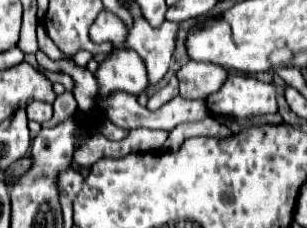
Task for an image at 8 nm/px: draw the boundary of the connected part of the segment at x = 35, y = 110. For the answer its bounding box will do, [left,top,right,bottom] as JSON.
[26,102,52,122]

